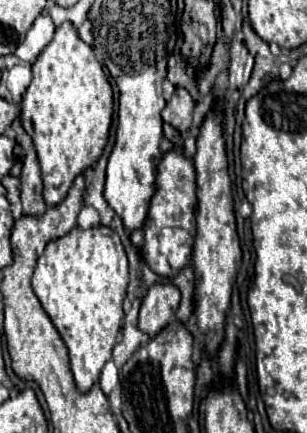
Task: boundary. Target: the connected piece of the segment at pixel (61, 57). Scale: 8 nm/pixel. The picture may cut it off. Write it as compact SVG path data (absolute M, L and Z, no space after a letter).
M62 23L54 39L32 65L32 83L22 99L22 127L36 145L46 205L60 203L72 179L94 165L108 141L114 99L94 49L86 45L72 23Z

